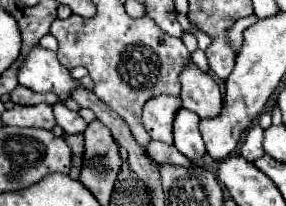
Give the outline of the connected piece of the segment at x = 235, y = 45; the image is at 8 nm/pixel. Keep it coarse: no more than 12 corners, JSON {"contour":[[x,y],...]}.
{"contour":[[255,16],[237,20],[227,30],[235,54],[241,50],[243,32],[257,22]]}

